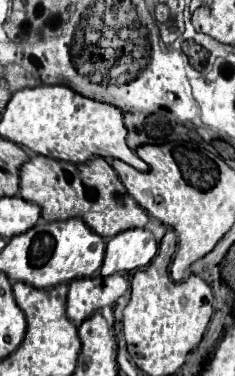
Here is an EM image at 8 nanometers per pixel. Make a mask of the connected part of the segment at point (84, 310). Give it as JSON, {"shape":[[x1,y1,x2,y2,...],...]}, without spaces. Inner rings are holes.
{"shape":[[122,274,108,278,96,276,96,280,84,280,84,284,70,284,68,288,68,318,80,324,104,306,114,306,126,294,128,280]]}

